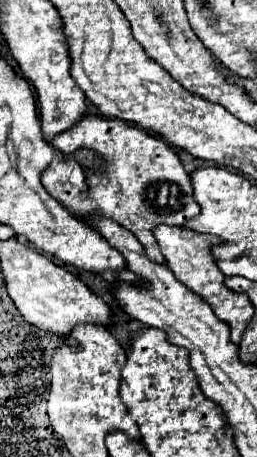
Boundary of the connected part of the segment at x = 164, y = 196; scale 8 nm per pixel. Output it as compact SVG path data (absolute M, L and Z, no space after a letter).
M87 114L73 128L61 132L53 146L65 154L75 152L77 148L93 148L105 158L105 176L93 176L87 172L89 192L77 192L69 184L59 182L55 188L47 188L69 212L87 220L87 218L111 218L113 222L127 228L143 244L147 258L165 264L165 258L159 252L159 244L153 236L153 230L159 224L185 226L189 218L201 212L199 204L193 198L191 176L185 172L179 156L161 140L145 134L137 126L127 126L121 120L103 120L101 116Z

